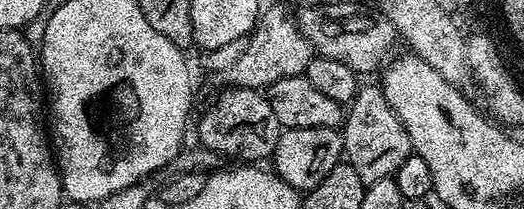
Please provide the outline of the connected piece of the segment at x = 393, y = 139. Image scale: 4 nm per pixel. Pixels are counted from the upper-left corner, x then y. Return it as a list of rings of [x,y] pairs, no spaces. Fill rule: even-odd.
[[[362,84],[353,100],[348,102],[343,126],[345,139],[344,160],[363,179],[367,186],[379,179],[387,179],[396,174],[398,167],[413,153],[413,139],[406,122],[395,115],[391,103],[387,103],[380,84]]]

